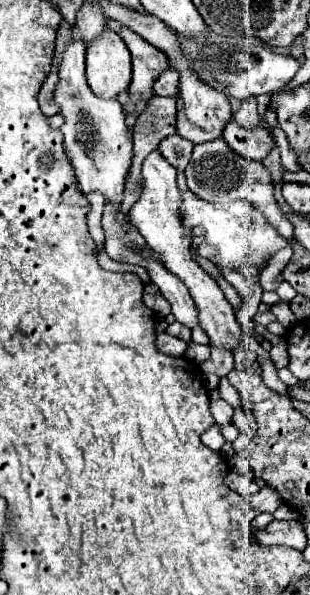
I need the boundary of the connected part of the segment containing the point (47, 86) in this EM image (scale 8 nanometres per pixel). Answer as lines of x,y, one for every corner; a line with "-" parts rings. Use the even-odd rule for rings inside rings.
49,73
49,77
45,79
45,83
43,83
41,91
39,91
39,107
41,107
41,111
43,111
47,117
57,115
57,105
55,105
55,101
53,101
53,91
55,91
57,81
59,81
57,73

